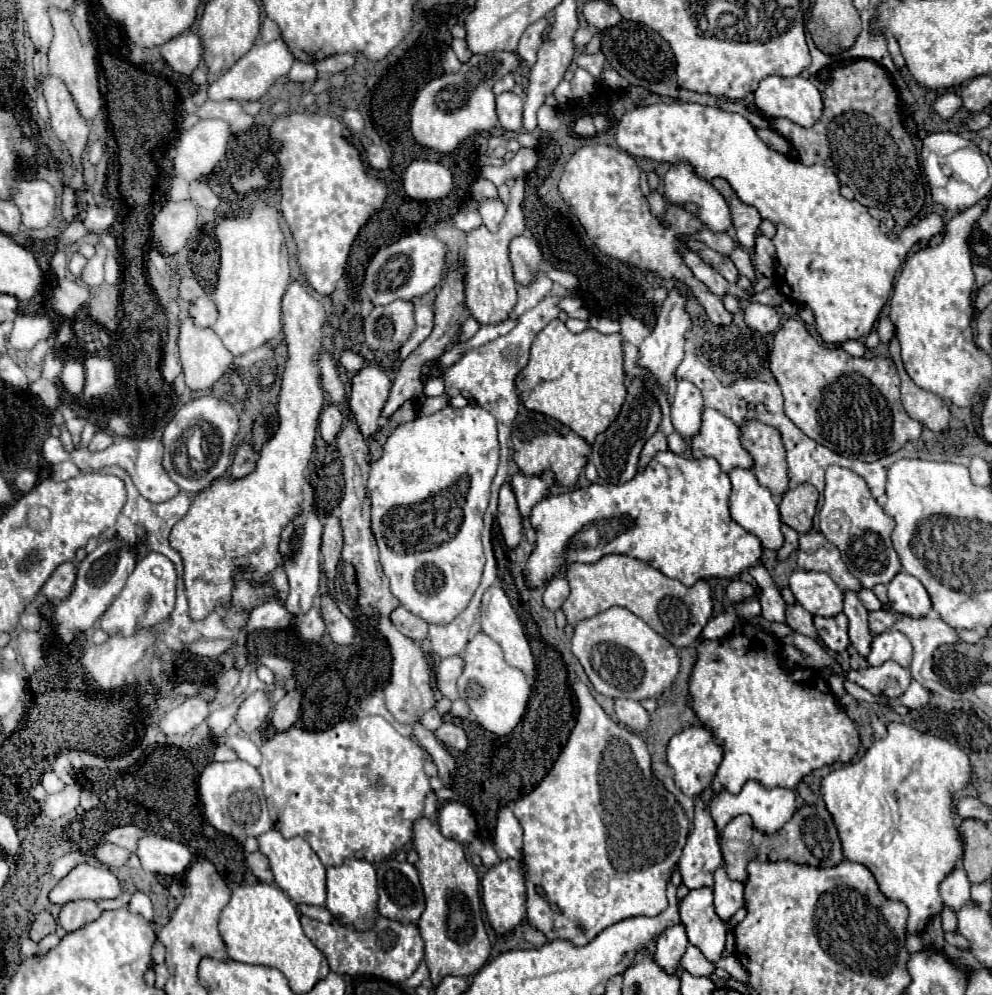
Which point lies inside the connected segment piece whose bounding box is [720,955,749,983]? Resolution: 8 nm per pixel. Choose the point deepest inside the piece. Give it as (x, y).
(730, 963)

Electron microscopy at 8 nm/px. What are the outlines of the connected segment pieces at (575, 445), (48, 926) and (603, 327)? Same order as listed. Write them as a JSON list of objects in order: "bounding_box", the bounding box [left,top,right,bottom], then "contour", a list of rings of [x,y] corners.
[{"bounding_box":[511,408,591,486],"contour":[[[525,408],[519,410],[513,428],[515,428],[513,438],[511,438],[513,450],[515,450],[513,460],[525,476],[539,476],[551,470],[555,476],[555,484],[559,486],[573,486],[577,482],[591,454],[591,446],[579,434],[575,434],[571,428],[563,426],[561,422],[549,416],[529,412]]]},{"bounding_box":[31,910,57,942],"contour":[[[43,910],[37,918],[35,918],[35,924],[31,928],[31,940],[33,942],[39,942],[41,938],[45,938],[47,934],[53,934],[57,930],[57,920],[47,912]]]},{"bounding_box":[589,316,621,334],"contour":[[[591,316],[589,326],[595,328],[595,330],[599,330],[599,332],[603,332],[603,334],[619,334],[621,332],[619,322],[609,320],[609,318],[595,318],[595,316]]]}]

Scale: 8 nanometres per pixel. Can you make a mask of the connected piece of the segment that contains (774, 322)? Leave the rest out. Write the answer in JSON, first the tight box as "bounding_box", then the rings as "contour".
{"bounding_box":[745,304,779,334],"contour":[[[749,304],[745,308],[745,324],[749,328],[755,328],[755,332],[771,334],[779,326],[779,314],[775,308],[765,306],[765,304]]]}

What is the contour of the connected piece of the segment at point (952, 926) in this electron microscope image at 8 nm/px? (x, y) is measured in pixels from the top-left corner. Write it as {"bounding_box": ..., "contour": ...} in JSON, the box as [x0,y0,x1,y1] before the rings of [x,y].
{"bounding_box":[941,906,957,932],"contour":[[[943,906],[941,920],[943,920],[943,930],[945,932],[955,932],[957,930],[957,916],[955,916],[955,912],[951,912],[951,908]]]}

